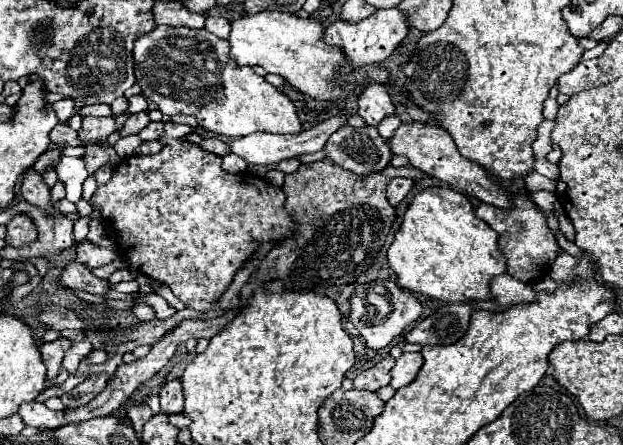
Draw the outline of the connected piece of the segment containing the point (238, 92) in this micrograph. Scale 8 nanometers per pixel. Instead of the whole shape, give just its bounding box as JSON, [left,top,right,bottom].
[134,25,302,137]

